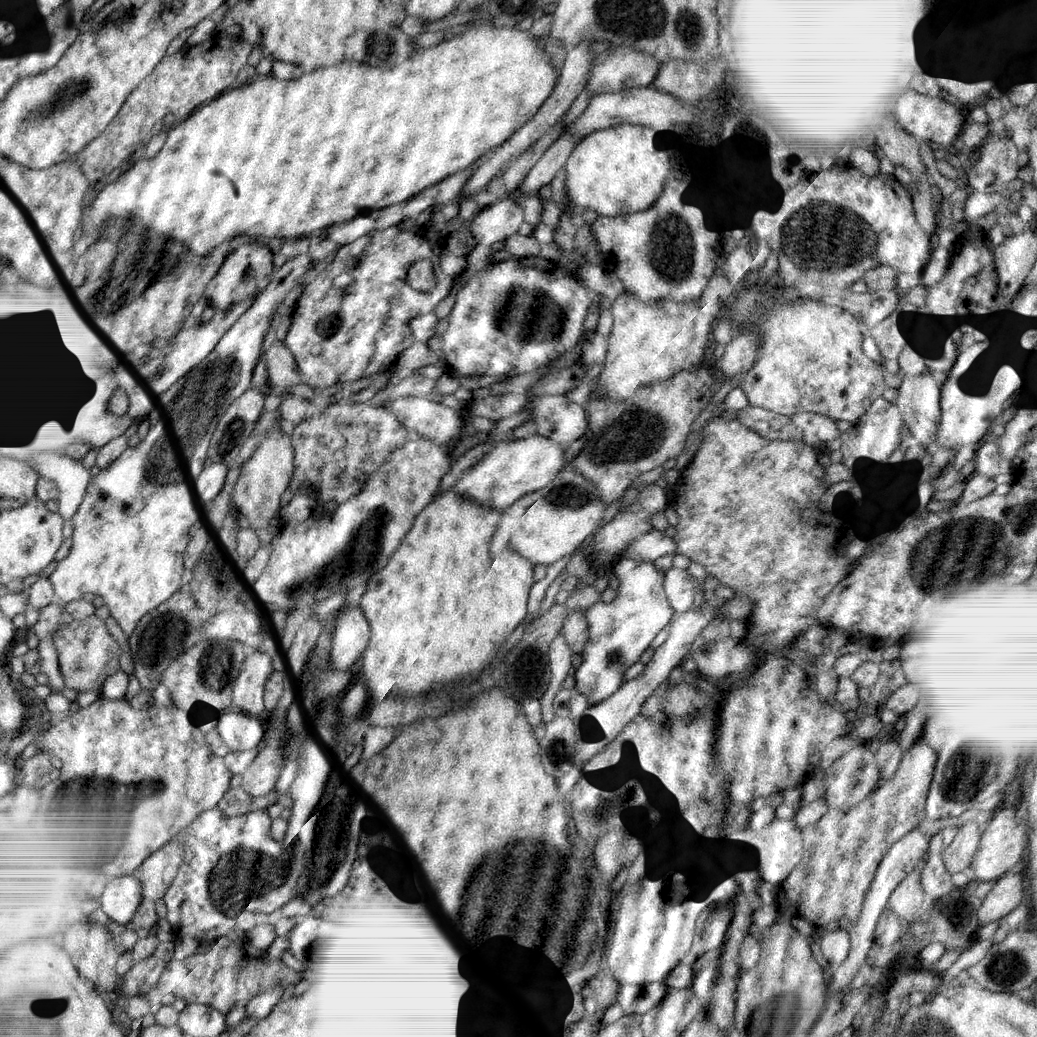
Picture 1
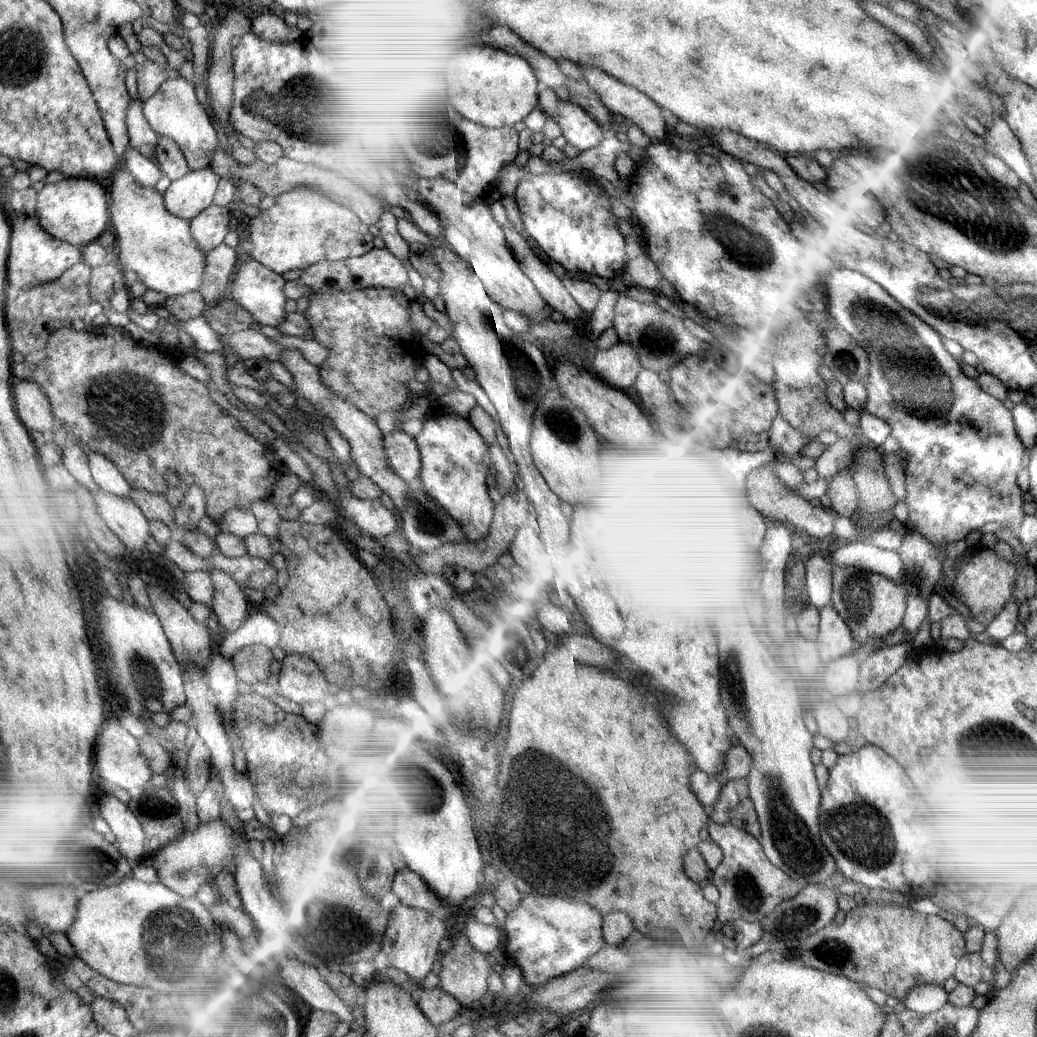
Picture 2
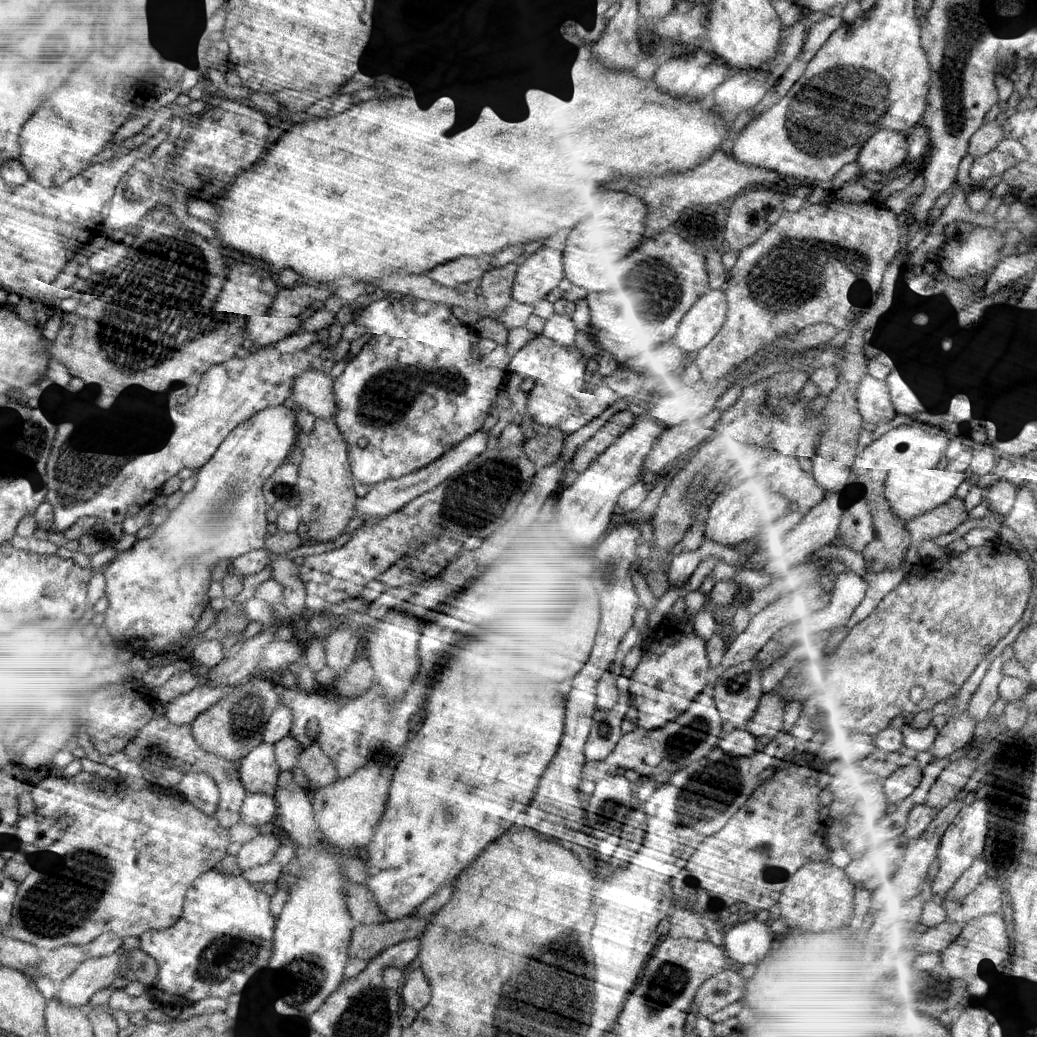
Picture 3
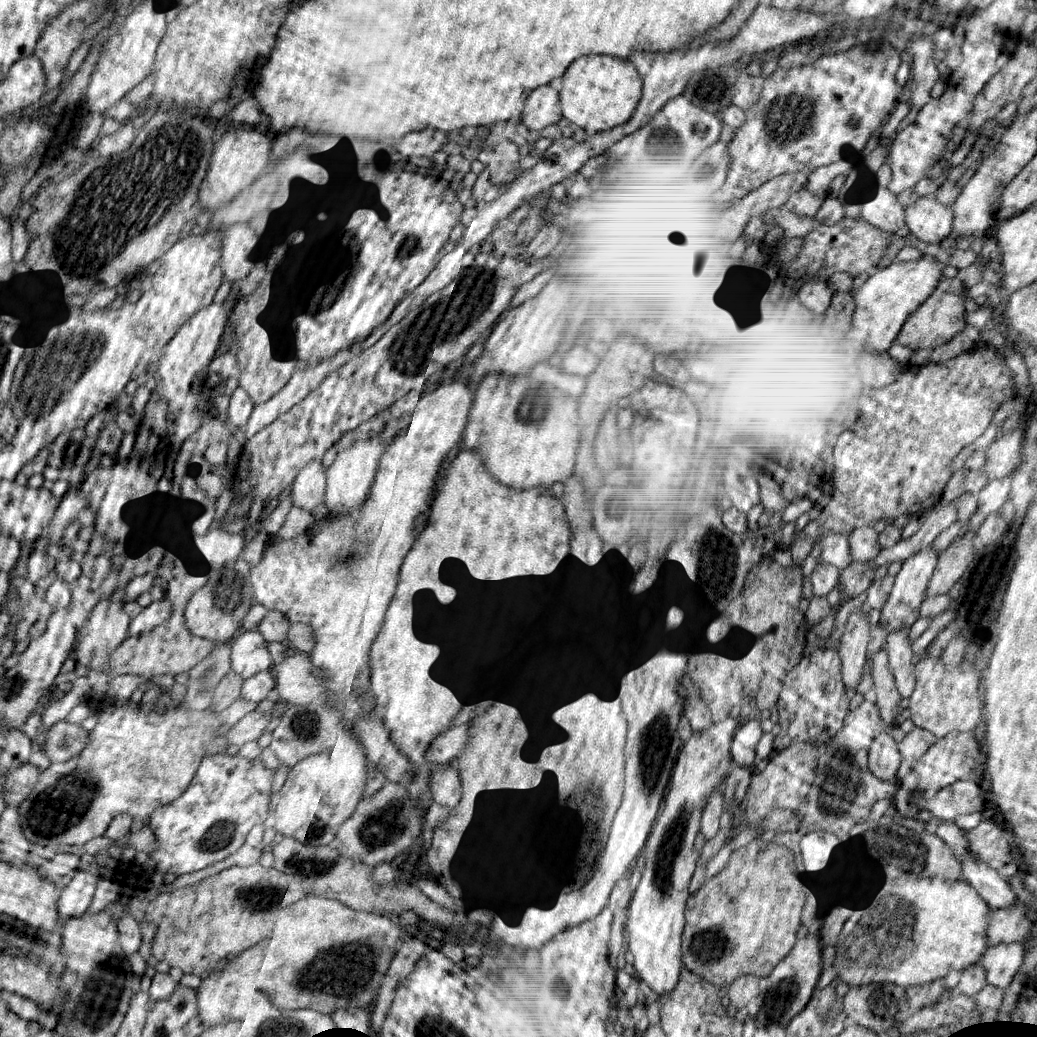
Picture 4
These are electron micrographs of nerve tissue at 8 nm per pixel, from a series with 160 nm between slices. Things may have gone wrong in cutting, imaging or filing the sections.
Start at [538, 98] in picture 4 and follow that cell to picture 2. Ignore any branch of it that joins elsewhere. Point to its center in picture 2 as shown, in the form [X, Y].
[578, 128]

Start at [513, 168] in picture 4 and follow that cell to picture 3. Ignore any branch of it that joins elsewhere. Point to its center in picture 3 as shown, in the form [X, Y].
[496, 284]

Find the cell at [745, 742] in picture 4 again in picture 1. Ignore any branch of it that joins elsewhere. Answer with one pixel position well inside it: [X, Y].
[778, 849]

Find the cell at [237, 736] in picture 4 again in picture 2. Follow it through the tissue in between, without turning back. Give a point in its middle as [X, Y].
[827, 720]

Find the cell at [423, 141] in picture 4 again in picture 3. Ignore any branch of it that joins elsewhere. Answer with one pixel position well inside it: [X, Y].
[456, 273]

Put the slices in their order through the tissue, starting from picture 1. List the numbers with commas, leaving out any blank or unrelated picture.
1, 2, 3, 4

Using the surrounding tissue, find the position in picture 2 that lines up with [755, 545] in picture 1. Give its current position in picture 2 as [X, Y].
[338, 394]

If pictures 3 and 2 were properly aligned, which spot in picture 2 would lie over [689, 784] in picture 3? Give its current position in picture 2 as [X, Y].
[434, 563]

